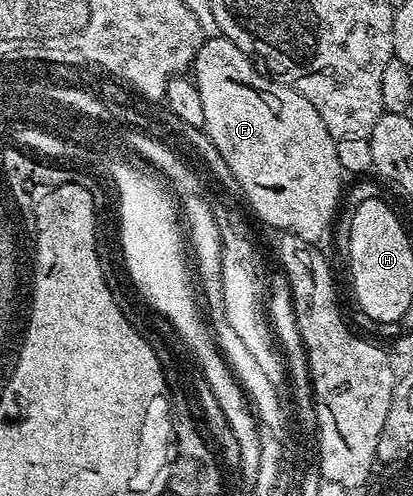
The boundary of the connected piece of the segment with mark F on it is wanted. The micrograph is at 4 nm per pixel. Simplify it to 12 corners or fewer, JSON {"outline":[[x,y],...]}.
{"outline":[[203,40],[204,133],[266,225],[321,242],[344,174],[320,111]]}

